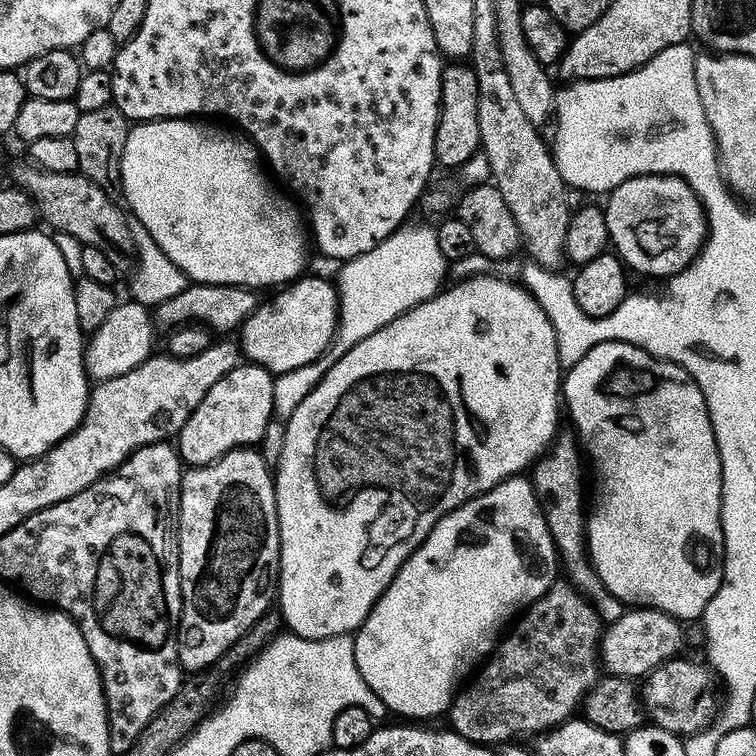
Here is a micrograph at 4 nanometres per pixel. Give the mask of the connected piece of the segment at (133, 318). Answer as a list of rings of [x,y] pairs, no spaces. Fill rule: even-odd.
[[[118,302],[113,312],[98,326],[98,330],[87,337],[84,349],[84,366],[93,381],[109,380],[115,376],[134,370],[134,366],[142,366],[148,357],[153,355],[156,344],[157,325],[154,316],[145,305],[135,302]]]

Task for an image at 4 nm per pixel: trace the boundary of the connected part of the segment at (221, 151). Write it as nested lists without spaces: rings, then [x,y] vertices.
[[[177,118],[150,120],[129,127],[126,150],[120,163],[123,199],[128,199],[131,215],[137,216],[142,226],[150,230],[154,242],[162,246],[166,258],[183,270],[189,281],[197,284],[237,284],[257,290],[268,288],[271,284],[287,286],[306,272],[304,263],[308,260],[310,240],[301,209],[295,203],[292,205],[268,181],[269,173],[262,163],[260,150],[249,137],[215,128],[212,124],[215,123]]]

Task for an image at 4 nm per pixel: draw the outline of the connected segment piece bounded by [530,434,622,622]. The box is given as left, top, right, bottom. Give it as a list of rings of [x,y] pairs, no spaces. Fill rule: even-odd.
[[[557,435],[552,441],[547,452],[532,465],[530,479],[532,489],[536,497],[540,499],[540,509],[544,511],[544,517],[548,523],[548,529],[552,535],[552,541],[556,543],[556,554],[559,563],[568,573],[567,579],[579,590],[583,596],[587,596],[591,603],[595,604],[600,619],[611,622],[619,618],[622,605],[618,598],[614,598],[602,586],[598,574],[592,569],[592,561],[586,551],[586,508],[584,496],[580,493],[580,487],[584,480],[580,475],[586,472],[586,464],[582,459],[582,448],[575,435]]]

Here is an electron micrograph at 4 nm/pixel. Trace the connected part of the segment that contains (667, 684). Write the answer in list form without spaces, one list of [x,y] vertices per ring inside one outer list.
[[[684,659],[667,660],[642,680],[642,703],[647,719],[681,738],[704,731],[722,707],[722,684],[716,673],[707,663]]]

